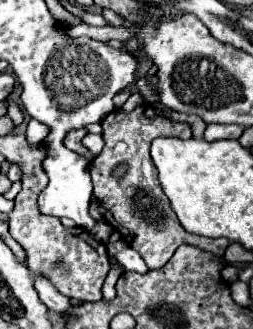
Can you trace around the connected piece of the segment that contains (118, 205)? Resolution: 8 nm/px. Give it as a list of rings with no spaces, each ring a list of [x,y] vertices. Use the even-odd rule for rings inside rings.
[[[140,104],[132,112],[124,112],[116,108],[102,120],[102,126],[104,126],[102,136],[106,146],[104,146],[104,152],[90,162],[90,174],[94,182],[94,196],[108,210],[104,220],[122,234],[122,240],[128,246],[132,246],[136,252],[140,252],[140,256],[146,260],[150,270],[164,266],[172,258],[176,248],[182,244],[192,244],[192,246],[198,246],[200,250],[212,252],[214,256],[222,256],[226,246],[230,244],[228,238],[212,240],[212,238],[190,234],[180,226],[180,222],[176,220],[176,214],[172,212],[168,204],[168,198],[164,196],[158,184],[156,168],[150,158],[150,144],[156,136],[182,136],[184,140],[188,140],[192,138],[190,124],[162,118],[152,104]],[[122,160],[128,164],[128,172],[122,180],[116,180],[112,176],[112,170]]]

